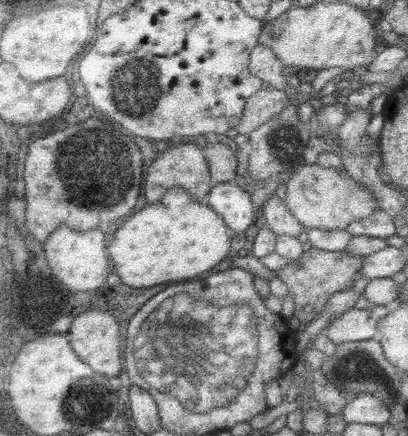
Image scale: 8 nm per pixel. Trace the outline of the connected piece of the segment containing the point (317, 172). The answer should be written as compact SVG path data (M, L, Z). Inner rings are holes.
M316 163L298 165L283 181L286 186L284 205L305 230L344 230L346 225L373 214L378 208L366 186L354 182L342 169L322 167Z

